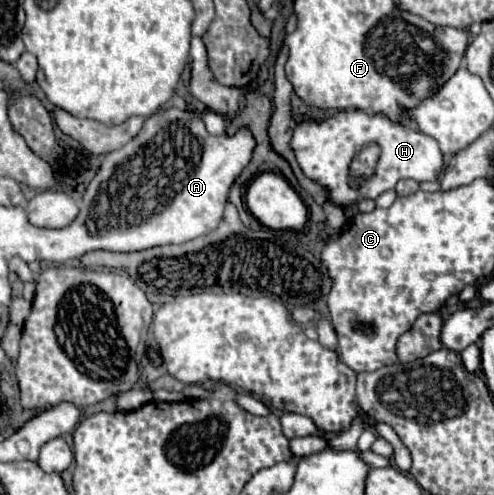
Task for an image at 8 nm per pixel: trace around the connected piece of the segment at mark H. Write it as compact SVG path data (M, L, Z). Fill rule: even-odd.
M339 111L321 123L299 123L291 139L291 149L305 177L327 189L327 199L339 207L351 207L363 199L377 199L383 191L393 189L399 179L415 179L419 183L435 181L443 167L443 155L433 137L407 129L389 117L367 115L365 111ZM371 143L381 147L375 171L369 177L355 177L357 187L353 187L351 163Z

